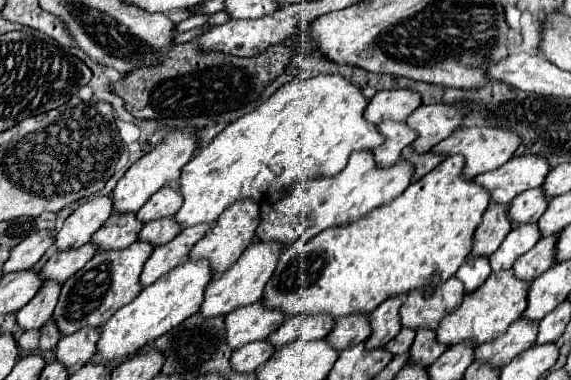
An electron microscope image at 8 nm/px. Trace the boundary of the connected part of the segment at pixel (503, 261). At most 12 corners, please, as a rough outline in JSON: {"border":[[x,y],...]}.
{"border":[[538,225],[514,227],[496,253],[492,271],[512,269],[540,239]]}

